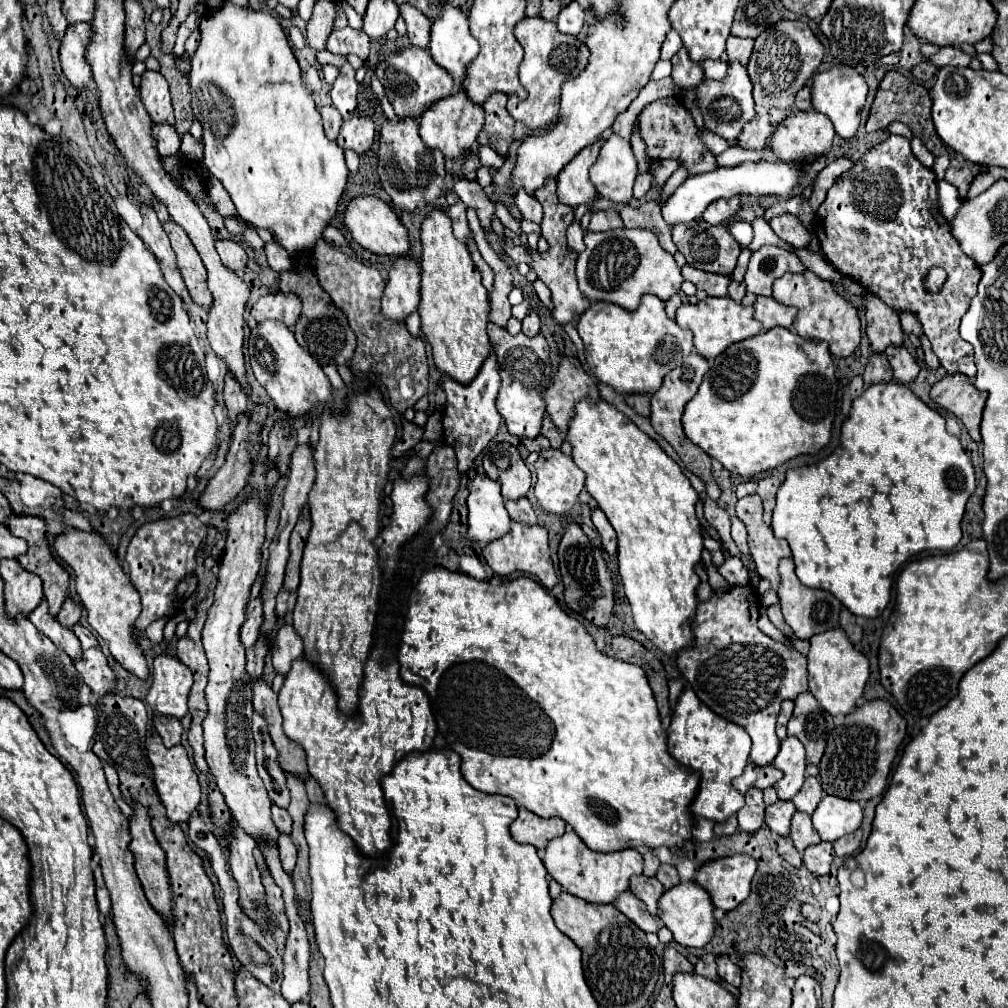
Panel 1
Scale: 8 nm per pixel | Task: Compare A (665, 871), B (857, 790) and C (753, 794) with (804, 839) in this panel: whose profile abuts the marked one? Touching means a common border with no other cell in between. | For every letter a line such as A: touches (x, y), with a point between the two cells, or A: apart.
A: apart
B: apart
C: apart

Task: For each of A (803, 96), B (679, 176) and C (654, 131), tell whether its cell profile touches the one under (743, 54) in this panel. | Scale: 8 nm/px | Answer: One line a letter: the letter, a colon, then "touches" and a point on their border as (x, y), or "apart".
A: apart
B: apart
C: apart

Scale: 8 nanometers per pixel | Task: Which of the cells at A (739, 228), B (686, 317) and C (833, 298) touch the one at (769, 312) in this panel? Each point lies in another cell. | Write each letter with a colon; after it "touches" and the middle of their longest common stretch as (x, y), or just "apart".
A: apart
B: touches (757, 319)
C: touches (787, 305)

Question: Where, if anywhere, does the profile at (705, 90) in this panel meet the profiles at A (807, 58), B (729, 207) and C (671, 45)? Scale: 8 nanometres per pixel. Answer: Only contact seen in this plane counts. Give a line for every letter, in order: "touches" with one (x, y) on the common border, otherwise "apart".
A: touches (753, 101)
B: apart
C: apart

